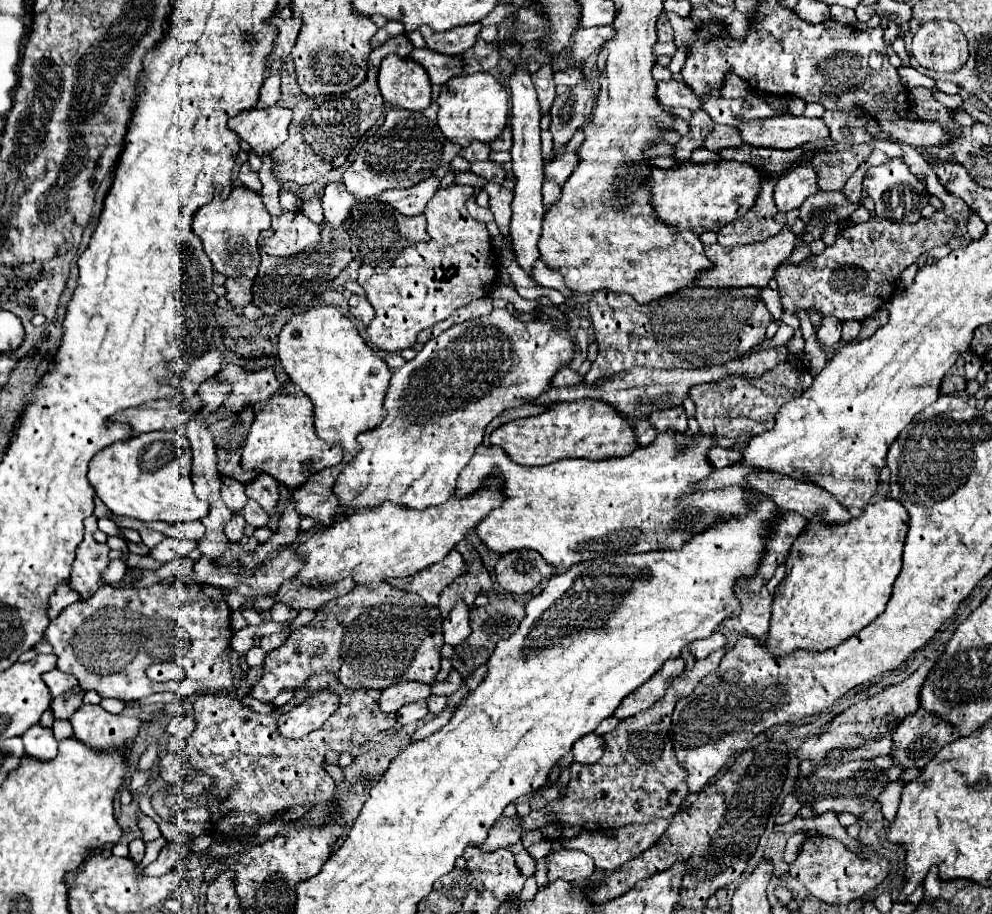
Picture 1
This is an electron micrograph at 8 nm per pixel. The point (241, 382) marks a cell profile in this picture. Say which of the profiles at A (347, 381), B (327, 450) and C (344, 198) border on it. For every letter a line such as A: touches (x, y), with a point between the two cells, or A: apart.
A: touches (295, 387)
B: touches (275, 395)
C: apart

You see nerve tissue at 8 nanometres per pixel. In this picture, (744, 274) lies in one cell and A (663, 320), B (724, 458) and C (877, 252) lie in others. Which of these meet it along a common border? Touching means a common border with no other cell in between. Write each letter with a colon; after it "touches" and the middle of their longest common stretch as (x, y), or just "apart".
A: touches (728, 287)
B: apart
C: touches (776, 269)

